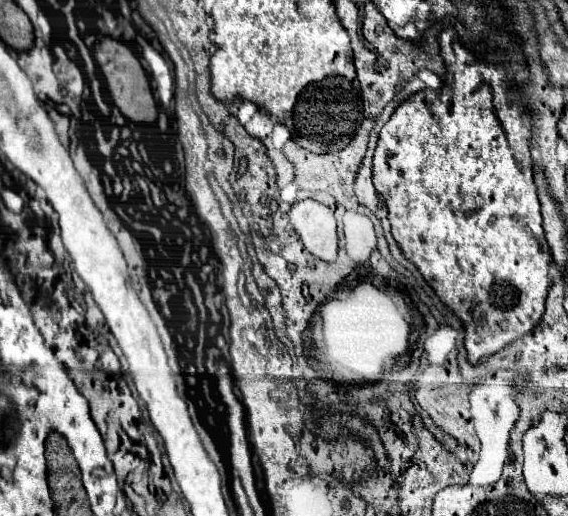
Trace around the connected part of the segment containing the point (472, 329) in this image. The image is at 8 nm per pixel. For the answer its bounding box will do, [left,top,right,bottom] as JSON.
[373,29,551,365]

